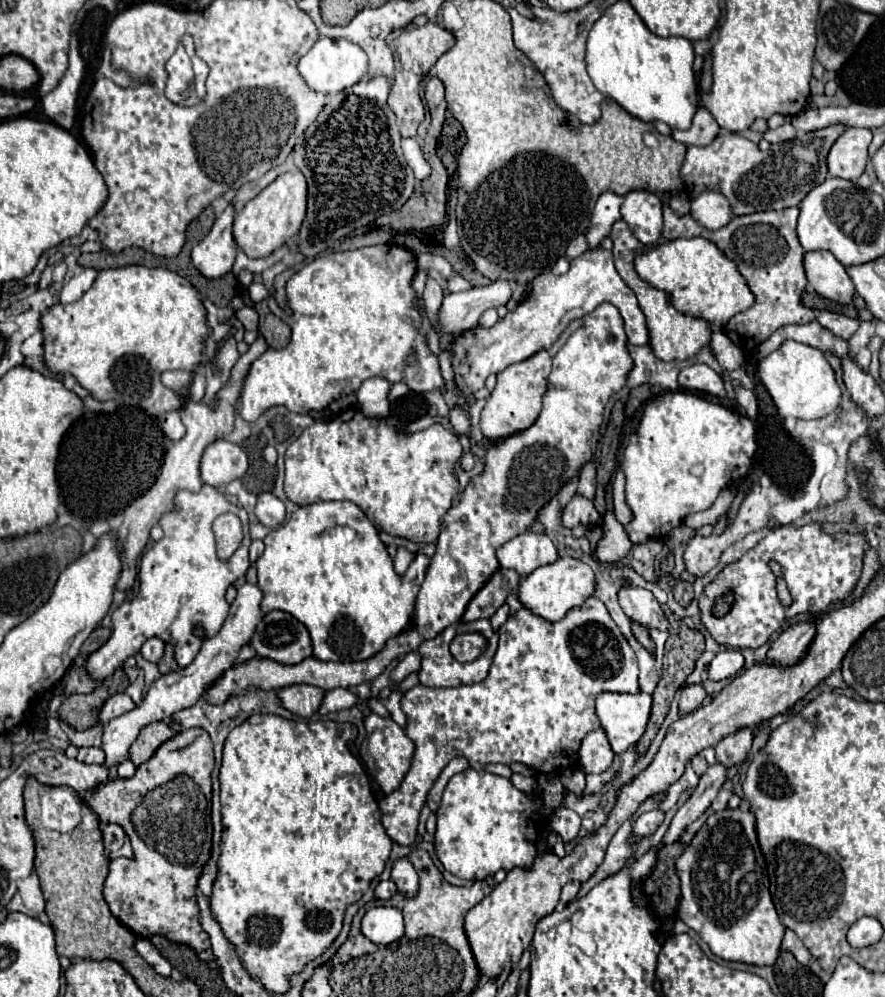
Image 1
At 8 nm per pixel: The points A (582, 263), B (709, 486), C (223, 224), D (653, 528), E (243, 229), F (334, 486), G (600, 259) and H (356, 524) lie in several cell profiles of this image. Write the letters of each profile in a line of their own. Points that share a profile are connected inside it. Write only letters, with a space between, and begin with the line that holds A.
A G
B D
C
E
F
H

